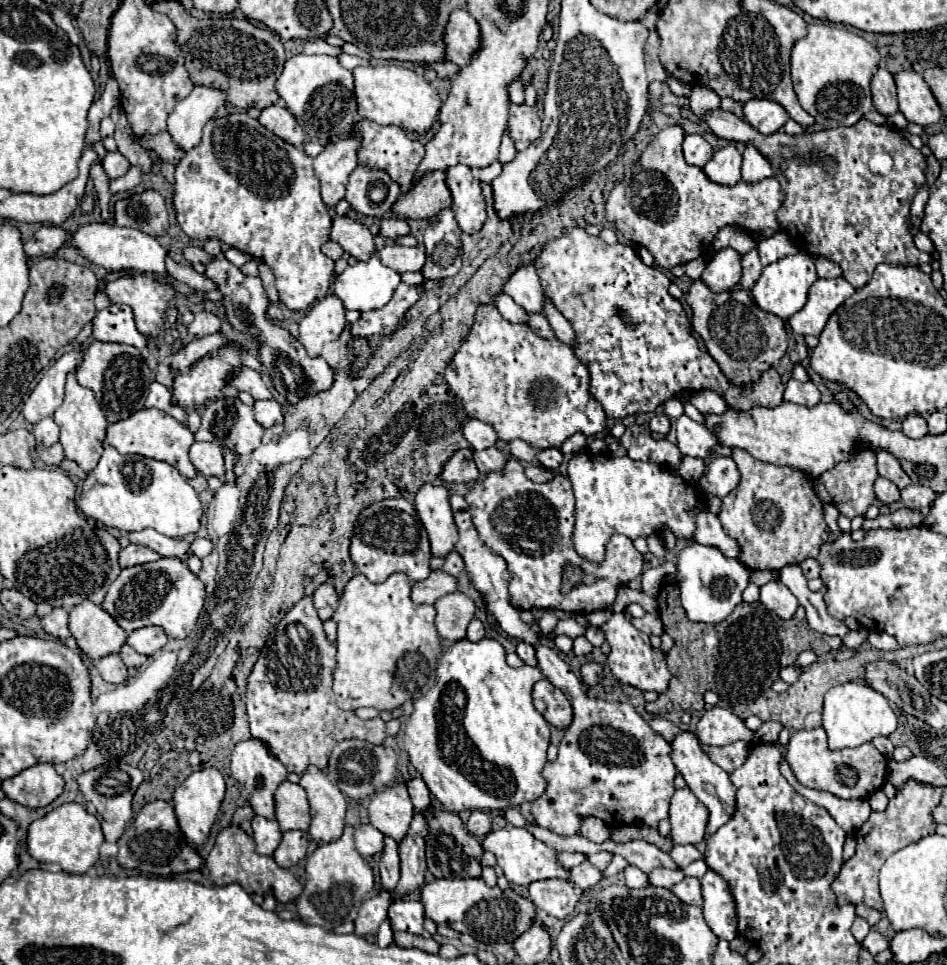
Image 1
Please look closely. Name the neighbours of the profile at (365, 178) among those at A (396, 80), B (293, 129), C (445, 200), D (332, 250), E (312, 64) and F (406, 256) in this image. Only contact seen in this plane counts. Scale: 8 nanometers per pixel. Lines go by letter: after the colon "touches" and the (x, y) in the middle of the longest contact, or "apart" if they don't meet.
A: apart
B: apart
C: touches (395, 201)
D: apart
E: apart
F: apart

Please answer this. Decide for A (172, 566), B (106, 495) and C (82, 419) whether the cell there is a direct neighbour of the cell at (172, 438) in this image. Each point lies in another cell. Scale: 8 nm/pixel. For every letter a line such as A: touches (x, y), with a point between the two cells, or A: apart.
A: apart
B: touches (149, 458)
C: touches (104, 435)

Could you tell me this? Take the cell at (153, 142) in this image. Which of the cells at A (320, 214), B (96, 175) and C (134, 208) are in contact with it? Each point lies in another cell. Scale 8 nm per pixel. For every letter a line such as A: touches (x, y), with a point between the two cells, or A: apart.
A: touches (181, 159)
B: apart
C: apart

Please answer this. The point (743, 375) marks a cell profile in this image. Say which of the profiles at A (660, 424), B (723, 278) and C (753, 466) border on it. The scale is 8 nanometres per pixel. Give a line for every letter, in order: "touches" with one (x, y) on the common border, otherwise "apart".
A: apart
B: touches (715, 292)
C: apart

